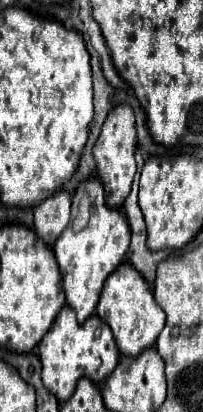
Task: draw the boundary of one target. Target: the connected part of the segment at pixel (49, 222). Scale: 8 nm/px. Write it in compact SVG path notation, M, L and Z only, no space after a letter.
M69 192L51 194L47 200L39 202L33 208L35 234L47 246L53 246L57 236L69 224L69 212L71 212L71 194Z

